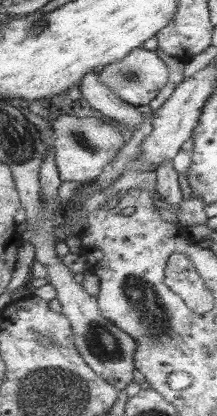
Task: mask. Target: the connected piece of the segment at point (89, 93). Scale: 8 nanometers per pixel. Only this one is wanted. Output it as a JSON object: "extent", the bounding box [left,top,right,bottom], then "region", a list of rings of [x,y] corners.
{"extent":[80,70,146,131],"region":[[[94,70],[84,76],[80,82],[82,95],[90,105],[107,117],[128,126],[131,131],[138,130],[140,123],[146,120],[146,115],[138,111],[138,107],[125,102],[118,97],[104,82],[100,80],[99,72]]]}

